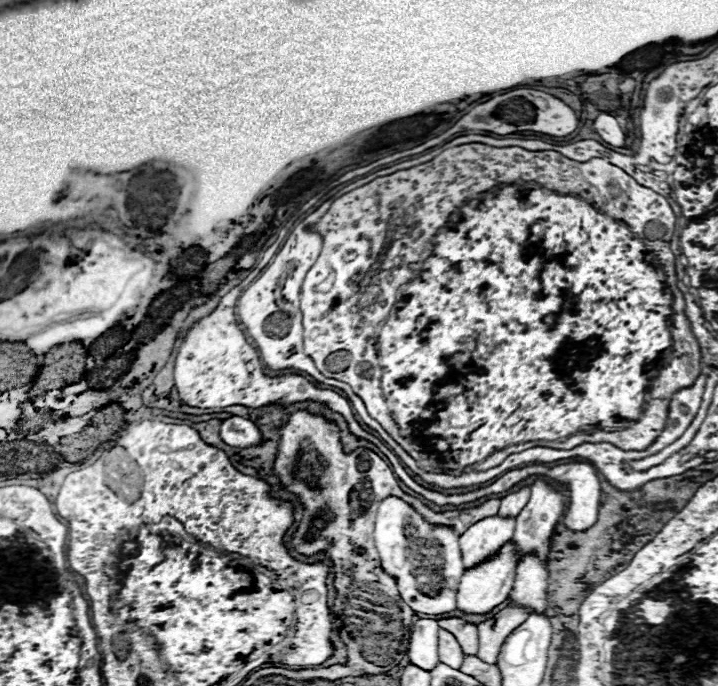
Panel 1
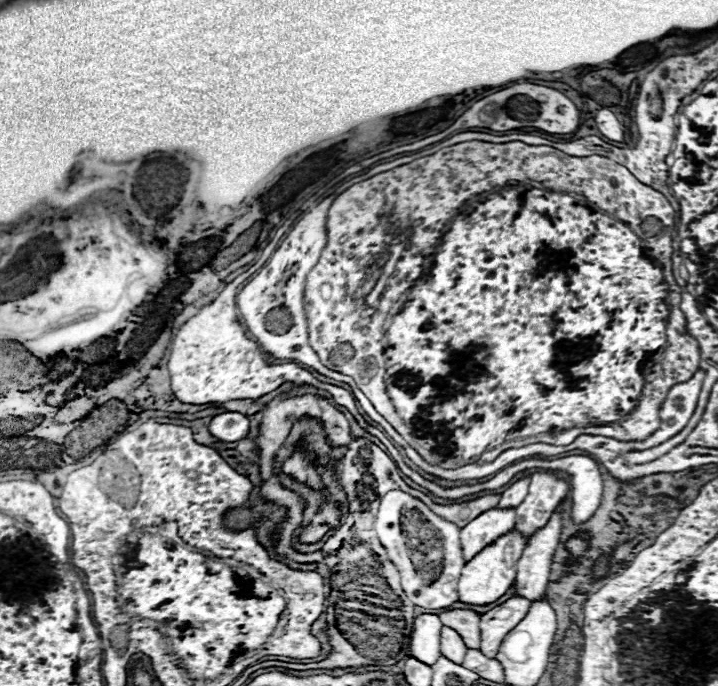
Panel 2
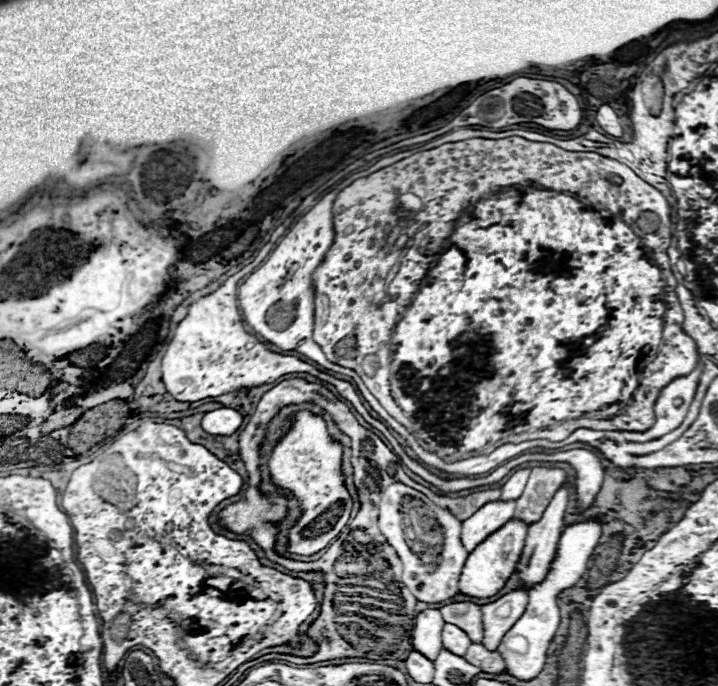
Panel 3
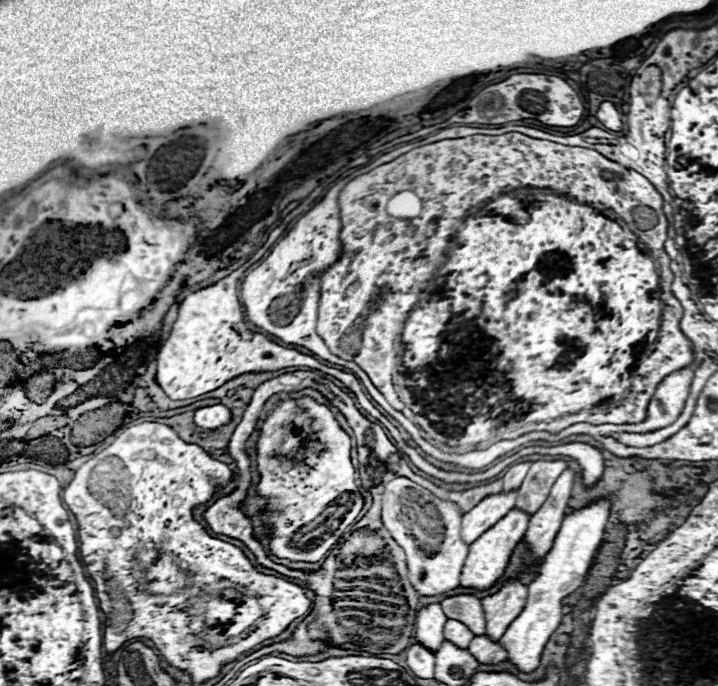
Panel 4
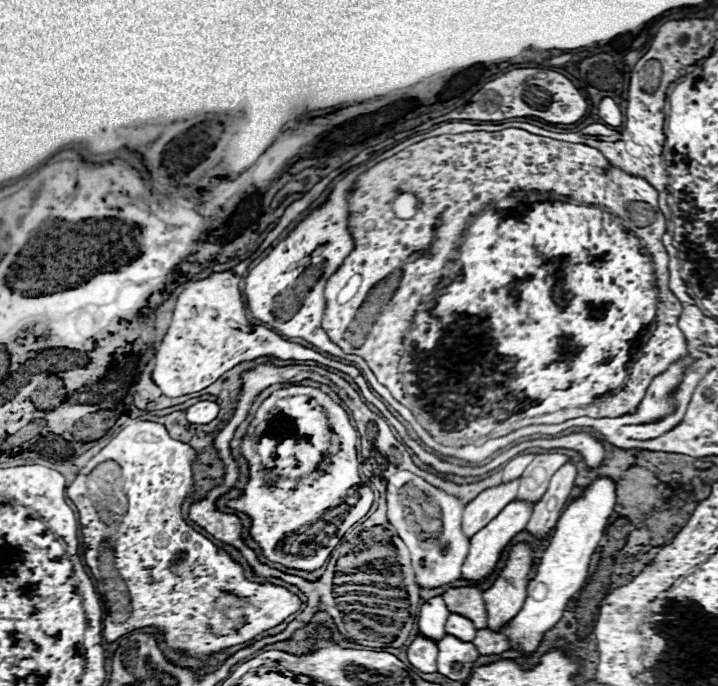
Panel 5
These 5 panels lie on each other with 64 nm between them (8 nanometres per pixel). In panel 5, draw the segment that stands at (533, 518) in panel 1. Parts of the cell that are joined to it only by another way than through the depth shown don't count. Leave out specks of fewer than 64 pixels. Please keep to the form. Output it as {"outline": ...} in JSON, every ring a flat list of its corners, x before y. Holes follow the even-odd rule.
{"outline":[[556,450,536,454,534,460,530,462,530,466,526,466,526,470,524,470,522,478,520,478,518,498,526,498,526,500,536,504,542,498,542,494,546,492,550,476,564,462,568,462,568,456,562,454,562,452,556,452]]}

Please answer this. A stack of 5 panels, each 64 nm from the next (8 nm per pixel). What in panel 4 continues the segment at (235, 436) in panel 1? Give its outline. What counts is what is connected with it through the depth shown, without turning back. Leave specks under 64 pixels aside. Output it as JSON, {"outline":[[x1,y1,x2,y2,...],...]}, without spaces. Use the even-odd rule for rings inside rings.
{"outline":[[222,404,204,406,204,408,194,410,194,424,200,428,206,428,206,430,214,430,214,428,226,424,228,420,230,420,230,410]]}

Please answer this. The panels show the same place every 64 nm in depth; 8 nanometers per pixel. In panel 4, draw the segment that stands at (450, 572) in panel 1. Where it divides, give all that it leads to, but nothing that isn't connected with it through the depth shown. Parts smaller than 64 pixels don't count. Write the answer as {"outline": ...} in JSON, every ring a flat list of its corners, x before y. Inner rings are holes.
{"outline":[[396,476,386,484,384,498,382,498,382,520,384,520,384,526,392,532,392,538,404,548,406,562,408,562,408,578,420,596,442,594,458,586,462,564,468,554,468,546,462,542,462,536,460,536,460,518,462,518,460,508,454,502,446,502,442,498,432,496,432,492,418,486,406,476]]}

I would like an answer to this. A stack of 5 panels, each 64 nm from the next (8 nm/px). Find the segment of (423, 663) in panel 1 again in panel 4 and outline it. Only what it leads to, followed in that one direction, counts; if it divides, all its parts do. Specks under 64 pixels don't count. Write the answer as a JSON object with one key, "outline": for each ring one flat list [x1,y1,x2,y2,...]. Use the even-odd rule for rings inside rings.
{"outline":[[428,604,416,614,416,642,424,644,432,652,436,652,444,640,444,624,446,624,446,614,442,606]]}

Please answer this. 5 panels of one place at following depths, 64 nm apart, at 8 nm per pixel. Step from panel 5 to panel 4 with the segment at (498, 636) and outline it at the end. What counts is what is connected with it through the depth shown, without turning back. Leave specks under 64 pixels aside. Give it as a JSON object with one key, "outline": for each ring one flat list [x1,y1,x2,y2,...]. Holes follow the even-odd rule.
{"outline":[[474,636,468,648,474,654,474,658,482,664,496,664,506,660,506,650,500,646,500,642,492,642,486,636]]}

